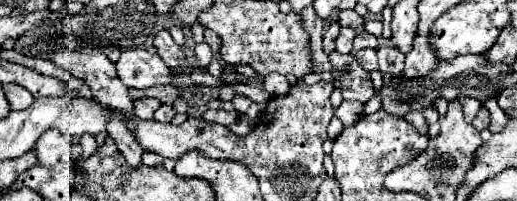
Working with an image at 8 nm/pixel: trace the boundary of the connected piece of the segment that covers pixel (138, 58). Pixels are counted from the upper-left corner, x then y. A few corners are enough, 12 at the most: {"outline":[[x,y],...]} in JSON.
{"outline":[[148,50],[122,52],[118,76],[130,88],[172,84],[170,68]]}

